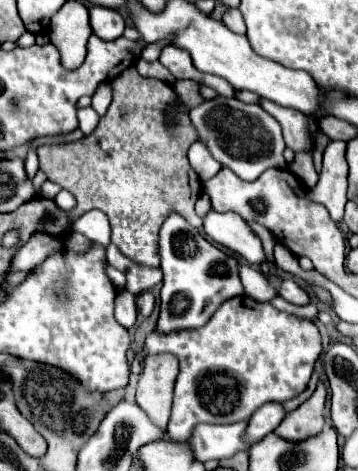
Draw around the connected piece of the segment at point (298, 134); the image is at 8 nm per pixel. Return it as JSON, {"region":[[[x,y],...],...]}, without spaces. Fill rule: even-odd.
{"region":[[[266,98],[260,100],[260,106],[272,118],[276,118],[276,122],[282,126],[284,140],[286,140],[288,148],[292,148],[294,152],[312,148],[312,138],[310,138],[310,132],[308,132],[308,118],[304,114],[300,114],[294,108],[280,106],[280,104],[276,104],[272,100],[266,100]]]}

